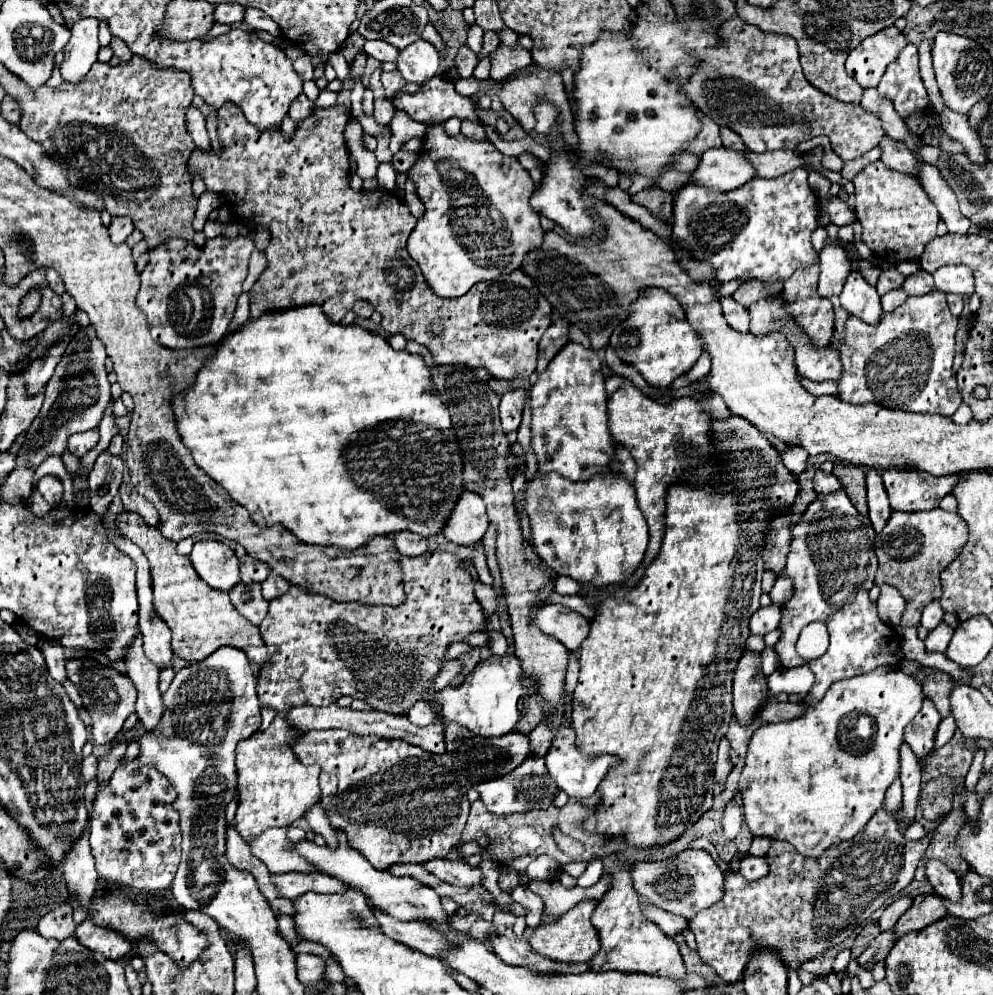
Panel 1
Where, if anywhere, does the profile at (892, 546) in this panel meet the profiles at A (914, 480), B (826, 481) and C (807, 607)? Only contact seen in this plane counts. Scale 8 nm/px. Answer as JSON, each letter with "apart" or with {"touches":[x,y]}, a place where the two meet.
{"A":{"touches":[914,512]},"B":"apart","C":{"touches":[876,557]}}

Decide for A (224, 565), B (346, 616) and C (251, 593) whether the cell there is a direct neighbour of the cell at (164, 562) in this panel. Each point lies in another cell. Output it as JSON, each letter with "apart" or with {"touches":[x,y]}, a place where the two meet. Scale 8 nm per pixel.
{"A":{"touches":[203,579]},"B":{"touches":[265,646]},"C":{"touches":[240,613]}}

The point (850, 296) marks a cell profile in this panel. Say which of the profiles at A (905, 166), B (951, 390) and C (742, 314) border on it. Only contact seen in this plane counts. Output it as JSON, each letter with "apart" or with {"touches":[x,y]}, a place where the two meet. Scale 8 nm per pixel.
{"A":"apart","B":{"touches":[865,321]},"C":"apart"}

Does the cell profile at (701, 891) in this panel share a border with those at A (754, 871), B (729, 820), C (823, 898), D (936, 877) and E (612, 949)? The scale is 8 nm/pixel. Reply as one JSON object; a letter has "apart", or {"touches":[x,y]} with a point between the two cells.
{"A":"apart","B":"apart","C":{"touches":[713,903]},"D":"apart","E":{"touches":[633,883]}}

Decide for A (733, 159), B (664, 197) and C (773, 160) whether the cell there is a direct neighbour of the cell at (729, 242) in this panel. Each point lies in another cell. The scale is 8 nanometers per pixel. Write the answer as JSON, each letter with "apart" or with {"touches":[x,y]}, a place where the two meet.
{"A":{"touches":[720,190]},"B":{"touches":[672,208]},"C":{"touches":[780,174]}}

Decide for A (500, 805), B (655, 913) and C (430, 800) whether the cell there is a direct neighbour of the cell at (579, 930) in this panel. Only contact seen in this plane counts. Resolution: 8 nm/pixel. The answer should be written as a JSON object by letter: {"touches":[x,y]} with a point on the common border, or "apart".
{"A":"apart","B":"apart","C":"apart"}

